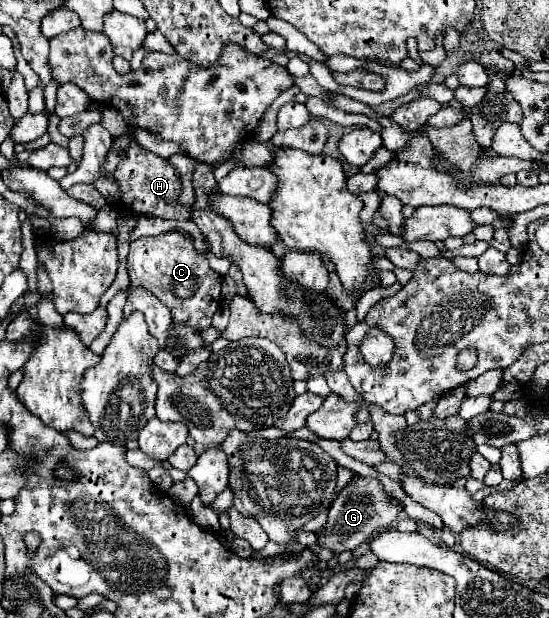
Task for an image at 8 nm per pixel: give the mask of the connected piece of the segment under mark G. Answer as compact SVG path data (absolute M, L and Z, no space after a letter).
M358 476L358 482L350 482L338 498L334 498L326 522L326 534L318 536L318 544L322 548L330 548L334 556L346 550L358 548L362 542L370 540L370 534L376 534L378 530L386 530L386 526L394 526L402 510L394 510L392 506L386 506L386 498L390 498L384 490L382 484L376 480L368 480Z

